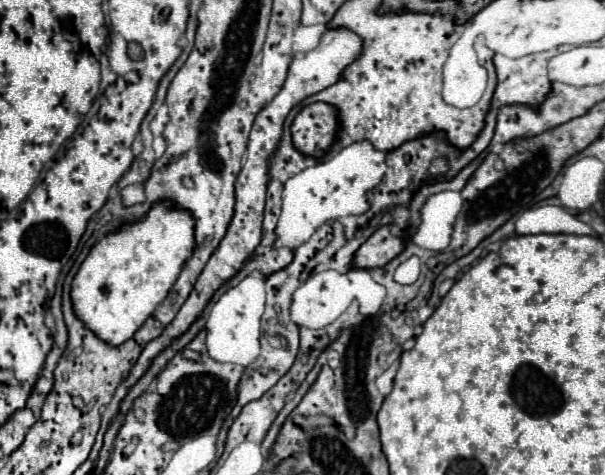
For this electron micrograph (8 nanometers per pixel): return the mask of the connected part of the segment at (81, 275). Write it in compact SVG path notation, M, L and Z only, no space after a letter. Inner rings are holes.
M170 201L156 203L144 221L140 221L136 225L122 227L118 233L106 235L92 247L90 255L86 257L86 261L82 263L82 267L78 269L78 273L72 281L74 313L100 339L104 339L110 345L122 345L138 331L138 327L164 301L170 287L178 279L178 273L182 271L186 259L192 255L192 249L194 249L194 219L192 219L192 215L188 211L174 209Z

